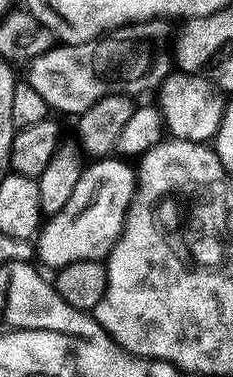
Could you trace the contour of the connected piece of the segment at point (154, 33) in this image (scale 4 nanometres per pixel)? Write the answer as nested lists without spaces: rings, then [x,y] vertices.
[[[160,17],[157,19],[142,19],[139,23],[128,23],[125,27],[117,27],[113,31],[108,31],[106,35],[101,35],[97,39],[90,39],[87,43],[64,43],[62,45],[52,45],[48,51],[41,53],[36,59],[30,60],[29,66],[26,68],[27,75],[25,75],[26,82],[33,85],[33,89],[37,89],[37,93],[41,93],[41,97],[45,97],[48,108],[52,112],[64,111],[67,115],[78,117],[83,112],[88,111],[94,103],[101,101],[110,95],[125,95],[128,97],[136,97],[142,91],[154,92],[159,84],[171,74],[173,70],[173,31],[171,35],[172,20],[167,17]]]

